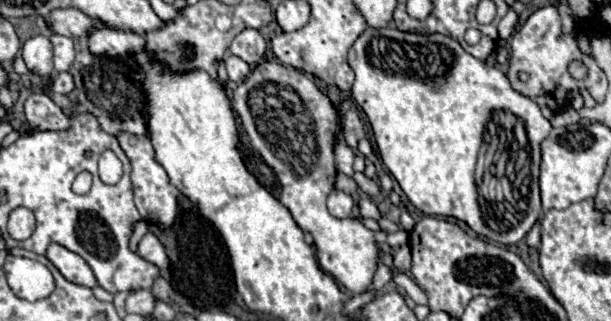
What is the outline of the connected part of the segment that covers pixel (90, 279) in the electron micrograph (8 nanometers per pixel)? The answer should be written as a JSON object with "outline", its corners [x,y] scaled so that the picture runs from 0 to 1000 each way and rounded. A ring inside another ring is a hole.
{"outline":[[[98,760],[79,766],[75,804],[98,841],[98,854],[108,872],[118,872],[121,885],[144,891],[144,897],[157,891],[157,866],[151,854],[151,835],[141,822],[141,810],[121,785],[108,779],[105,766],[98,766]]]}

